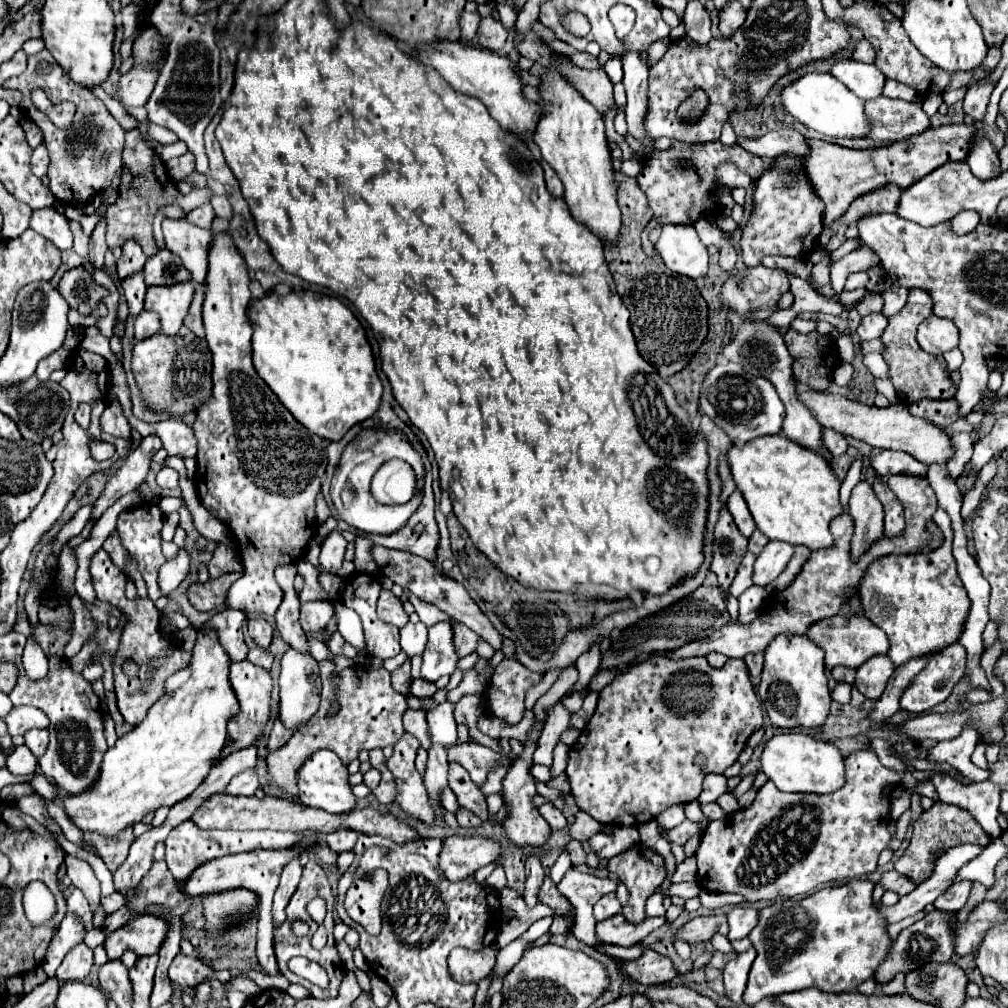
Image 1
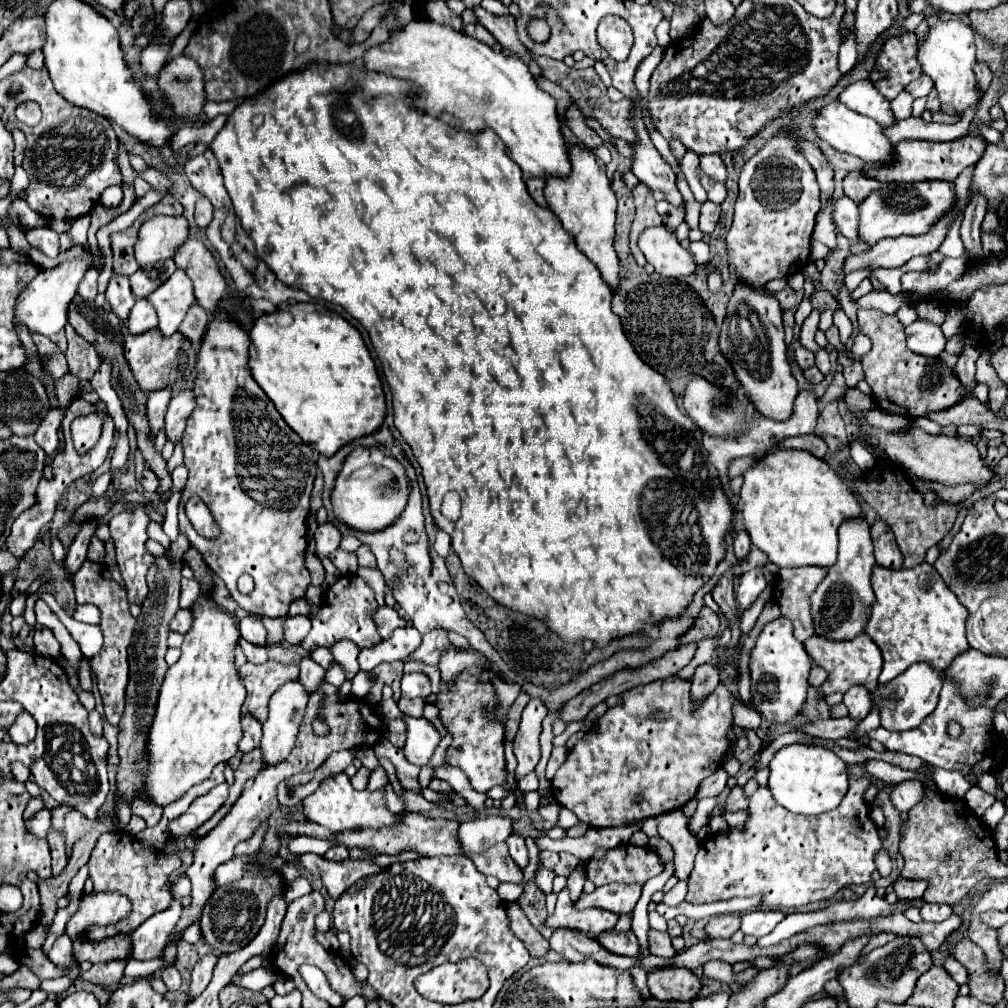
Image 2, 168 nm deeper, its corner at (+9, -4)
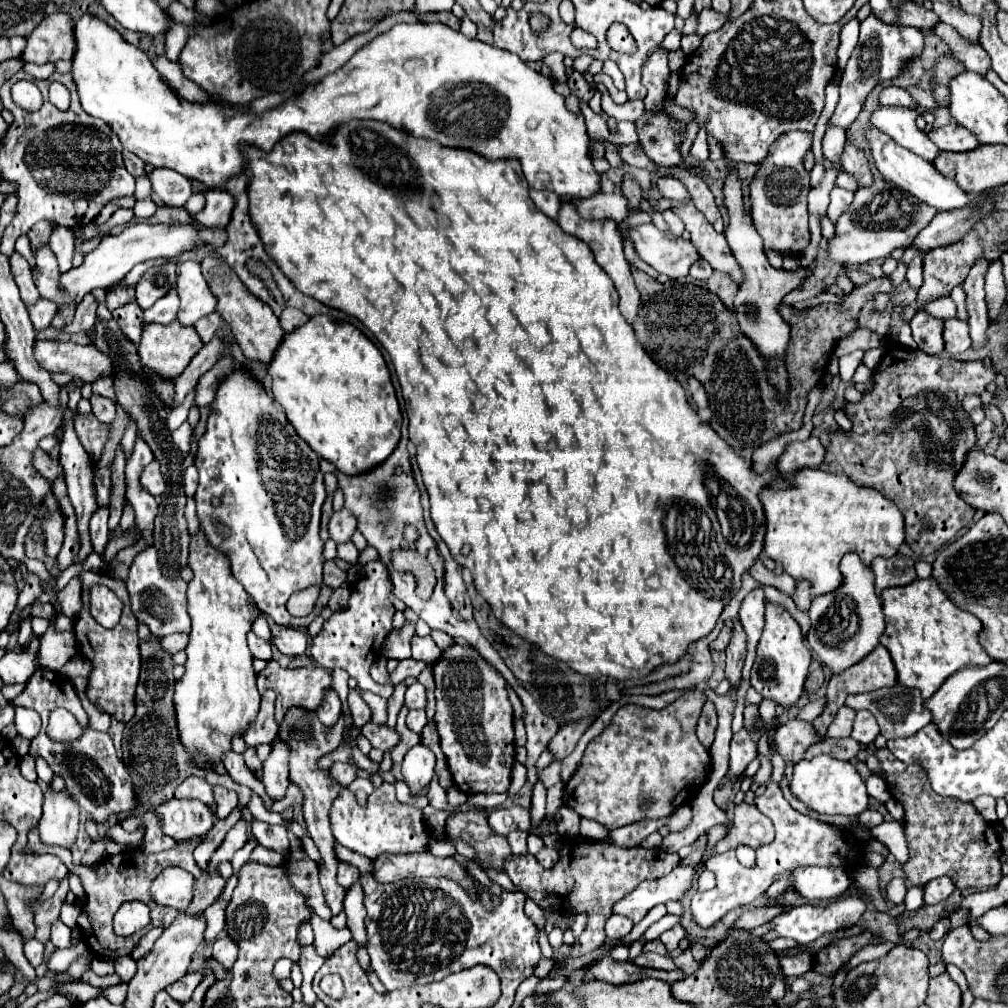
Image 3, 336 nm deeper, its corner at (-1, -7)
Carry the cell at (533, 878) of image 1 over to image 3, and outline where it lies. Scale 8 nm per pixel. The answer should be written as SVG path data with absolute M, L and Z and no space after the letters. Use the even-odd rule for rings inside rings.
M513 831L507 835L509 845L513 847L513 855L527 855L527 837L529 833L525 831Z

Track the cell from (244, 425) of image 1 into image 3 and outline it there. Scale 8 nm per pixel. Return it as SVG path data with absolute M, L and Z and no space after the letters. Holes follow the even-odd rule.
M239 365L231 375L227 375L217 387L217 395L211 403L211 413L207 417L205 433L199 437L195 465L199 469L199 487L195 493L197 517L207 541L229 559L233 577L245 587L245 591L251 595L253 603L263 615L271 617L283 627L307 627L315 617L319 617L321 609L327 605L333 593L323 583L325 559L323 541L319 539L319 519L327 495L323 487L323 473L319 469L319 455L311 451L311 447L297 435L293 425L287 421L285 413L273 399L273 393L265 389L263 383L257 381L243 365ZM213 497L217 497L221 505L211 505ZM211 519L219 519L221 523L229 525L233 529L233 535L217 535ZM313 585L319 587L319 597L313 611L307 617L289 615L285 607L289 595Z

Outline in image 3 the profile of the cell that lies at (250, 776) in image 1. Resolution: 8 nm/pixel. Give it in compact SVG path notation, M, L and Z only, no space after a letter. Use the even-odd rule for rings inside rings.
M171 799L155 811L163 819L163 833L175 841L203 837L217 821L217 813L207 803L193 799Z

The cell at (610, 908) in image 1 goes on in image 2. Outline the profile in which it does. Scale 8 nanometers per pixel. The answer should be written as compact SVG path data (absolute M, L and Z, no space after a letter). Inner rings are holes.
M561 894L557 900L557 910L551 918L547 918L547 926L549 928L571 928L571 930L579 930L585 934L601 934L605 930L613 930L617 924L619 916L607 910L599 910L599 908L589 908L589 910L575 910L573 906L563 908L561 906Z

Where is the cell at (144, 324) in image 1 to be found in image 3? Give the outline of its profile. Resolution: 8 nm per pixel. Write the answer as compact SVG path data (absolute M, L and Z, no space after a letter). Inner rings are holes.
M175 289L169 291L169 295L161 297L151 309L145 311L145 323L159 323L159 325L167 325L175 319L177 315L177 307L179 307L179 299Z

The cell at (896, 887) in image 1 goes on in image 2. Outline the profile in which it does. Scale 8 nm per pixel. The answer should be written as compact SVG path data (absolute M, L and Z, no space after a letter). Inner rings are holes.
M899 880L895 882L895 894L899 900L919 900L923 898L923 892L927 890L927 880Z

